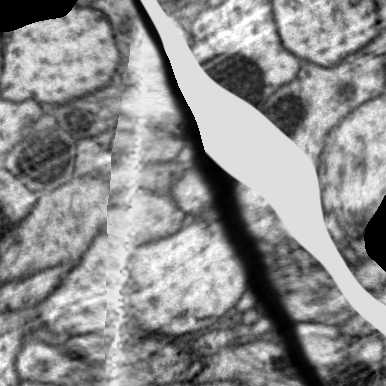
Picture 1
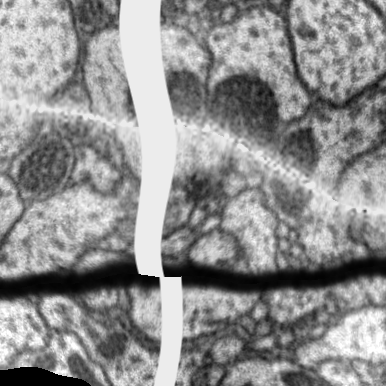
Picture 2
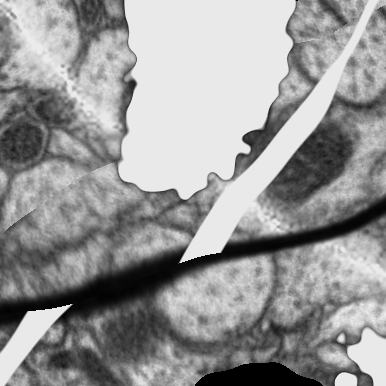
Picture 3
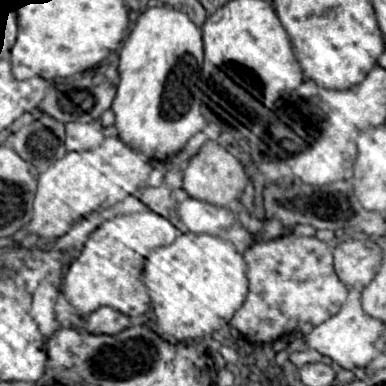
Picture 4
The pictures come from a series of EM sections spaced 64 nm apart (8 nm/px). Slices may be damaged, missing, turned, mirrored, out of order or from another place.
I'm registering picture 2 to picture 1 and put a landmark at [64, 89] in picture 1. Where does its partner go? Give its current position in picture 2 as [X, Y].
[40, 88]

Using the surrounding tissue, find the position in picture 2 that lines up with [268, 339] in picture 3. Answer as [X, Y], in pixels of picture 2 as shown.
[259, 332]

